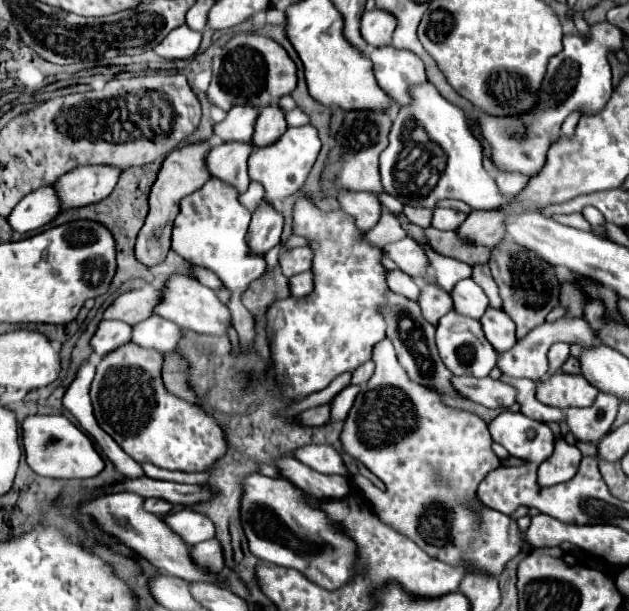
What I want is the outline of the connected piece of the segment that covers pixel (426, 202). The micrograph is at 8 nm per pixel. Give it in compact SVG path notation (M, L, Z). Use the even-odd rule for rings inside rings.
M429 81L415 87L413 105L399 109L389 133L389 147L379 155L379 171L383 189L389 195L395 195L403 205L435 209L441 199L459 199L477 211L497 211L515 201L511 195L503 195L495 179L485 171L481 143L469 131L461 109L447 103ZM407 119L411 119L415 127L421 127L435 145L409 149L409 153L405 153L403 129L407 127Z

